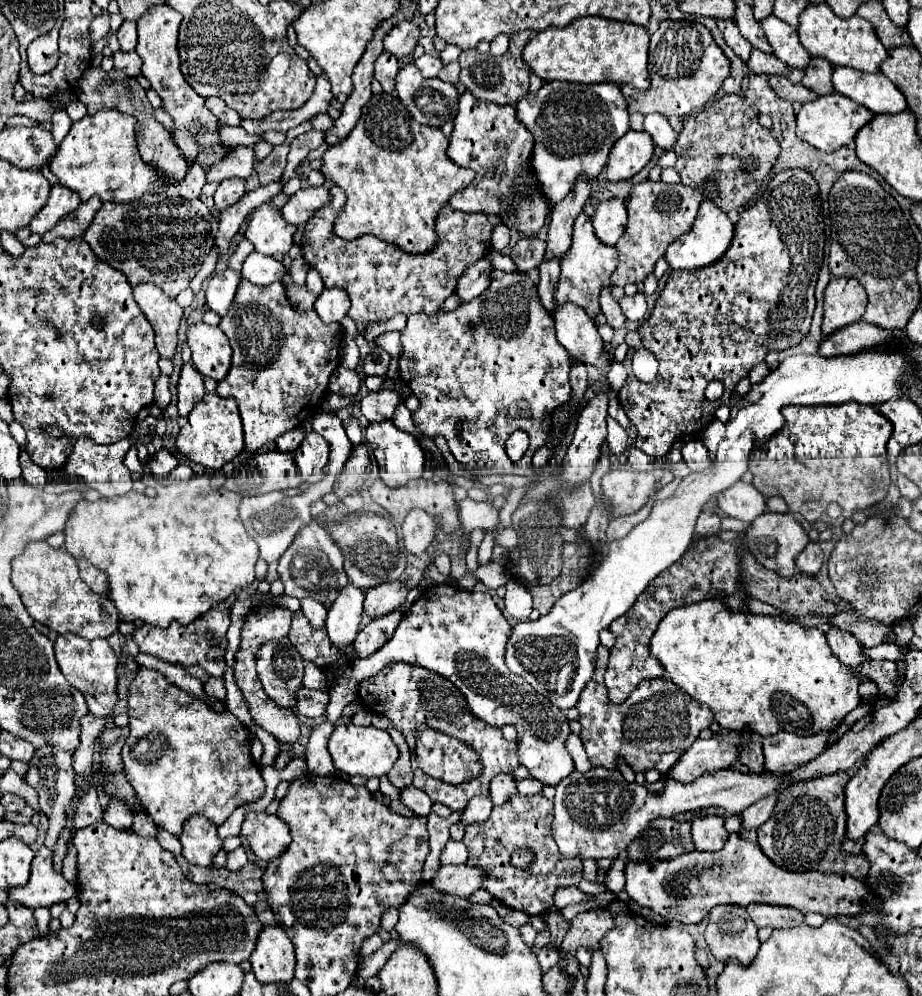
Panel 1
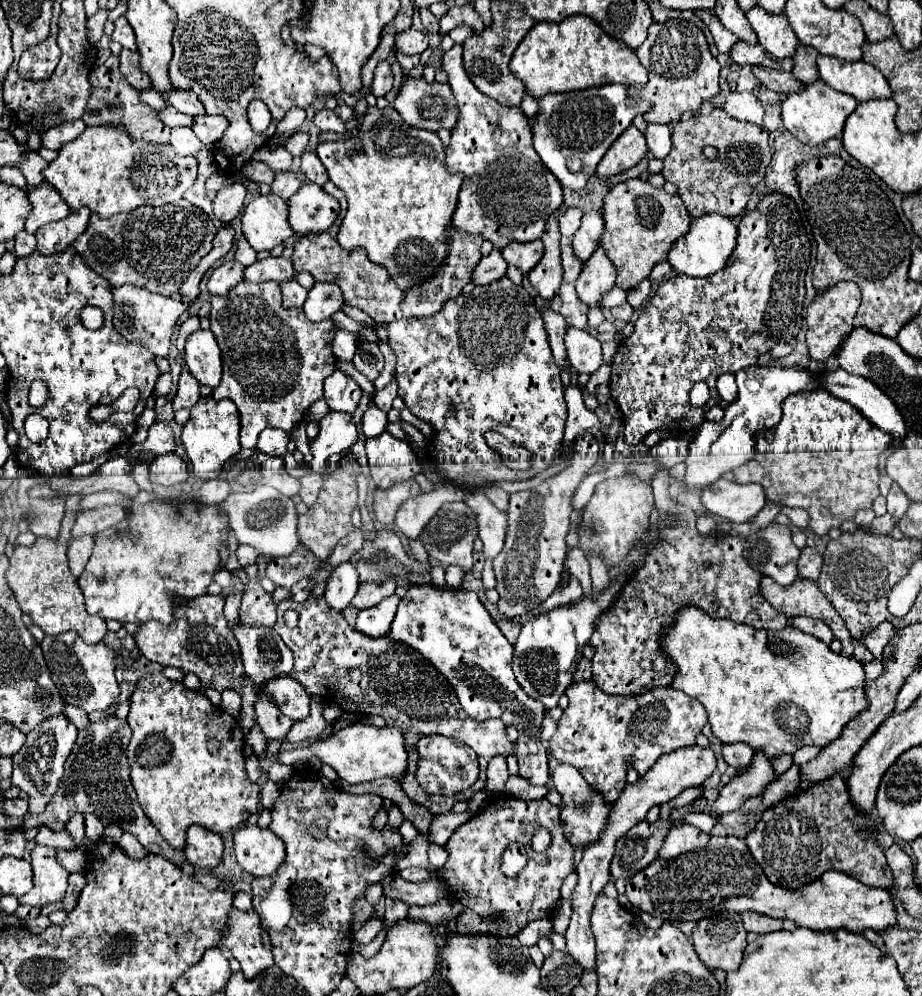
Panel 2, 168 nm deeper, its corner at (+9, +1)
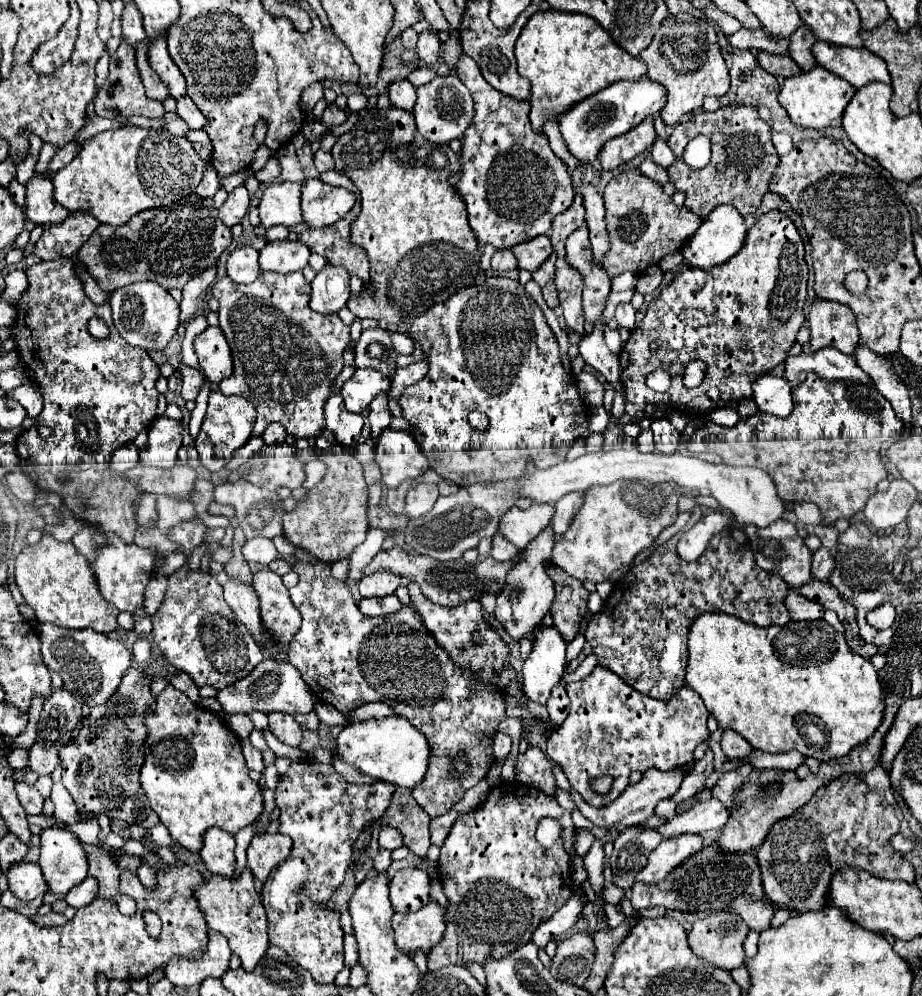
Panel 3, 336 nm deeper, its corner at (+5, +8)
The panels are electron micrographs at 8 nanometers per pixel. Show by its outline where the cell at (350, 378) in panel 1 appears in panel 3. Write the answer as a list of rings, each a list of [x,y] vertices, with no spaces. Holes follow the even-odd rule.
[[[356,370],[356,374],[344,382],[342,386],[342,396],[346,402],[346,408],[350,412],[364,412],[368,404],[374,400],[374,396],[388,392],[390,390],[390,380],[378,370]]]

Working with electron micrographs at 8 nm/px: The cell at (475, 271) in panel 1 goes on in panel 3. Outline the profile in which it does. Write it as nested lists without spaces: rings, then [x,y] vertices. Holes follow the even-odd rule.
[[[496,250],[494,256],[492,256],[492,268],[498,274],[514,270],[516,268],[516,256],[510,250]]]

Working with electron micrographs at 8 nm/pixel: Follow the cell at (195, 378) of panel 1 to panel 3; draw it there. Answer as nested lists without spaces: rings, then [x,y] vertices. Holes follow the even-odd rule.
[[[186,364],[180,366],[180,374],[182,374],[182,398],[184,400],[196,400],[202,384],[204,384],[204,376],[200,370],[190,368]]]

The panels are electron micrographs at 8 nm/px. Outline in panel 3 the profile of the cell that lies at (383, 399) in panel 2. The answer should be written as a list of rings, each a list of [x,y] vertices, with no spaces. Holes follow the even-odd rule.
[[[426,358],[424,360],[418,360],[406,368],[398,368],[392,376],[392,384],[390,384],[390,396],[394,400],[398,400],[400,392],[406,388],[406,386],[412,386],[416,382],[420,382],[424,376],[428,374],[428,362]]]

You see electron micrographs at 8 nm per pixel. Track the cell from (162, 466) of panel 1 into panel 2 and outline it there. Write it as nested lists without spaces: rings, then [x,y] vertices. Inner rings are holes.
[[[174,453],[156,455],[150,463],[150,481],[158,485],[176,485],[188,479],[188,467],[182,457]]]

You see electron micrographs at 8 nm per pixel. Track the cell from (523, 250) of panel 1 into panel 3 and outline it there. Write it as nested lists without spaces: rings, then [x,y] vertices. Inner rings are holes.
[[[544,234],[544,236],[538,236],[536,240],[530,240],[528,244],[518,244],[516,248],[512,248],[512,252],[518,258],[518,268],[534,272],[552,254],[552,244],[550,244],[550,238]]]

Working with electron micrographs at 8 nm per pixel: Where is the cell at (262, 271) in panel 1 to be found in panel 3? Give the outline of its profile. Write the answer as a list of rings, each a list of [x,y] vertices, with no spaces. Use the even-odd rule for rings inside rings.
[[[276,240],[268,242],[260,252],[260,270],[262,272],[298,272],[308,264],[310,248],[292,242],[292,240]]]

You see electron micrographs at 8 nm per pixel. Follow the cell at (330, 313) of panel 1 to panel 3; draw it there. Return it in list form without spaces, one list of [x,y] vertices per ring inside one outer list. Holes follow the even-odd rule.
[[[326,264],[312,280],[310,308],[320,314],[332,314],[346,306],[350,298],[348,272],[342,266]]]

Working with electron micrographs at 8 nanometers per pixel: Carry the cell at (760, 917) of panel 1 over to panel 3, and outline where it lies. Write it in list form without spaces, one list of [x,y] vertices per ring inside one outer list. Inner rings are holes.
[[[740,896],[730,902],[730,912],[738,914],[750,930],[762,932],[770,928],[770,918],[774,916],[776,908],[768,898],[758,898],[754,900],[752,896]]]

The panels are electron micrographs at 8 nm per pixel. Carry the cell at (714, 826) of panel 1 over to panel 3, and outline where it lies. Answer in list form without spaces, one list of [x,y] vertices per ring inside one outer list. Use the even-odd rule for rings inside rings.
[[[680,836],[680,840],[662,840],[650,854],[648,866],[636,876],[642,884],[662,882],[674,868],[702,850],[702,836]]]

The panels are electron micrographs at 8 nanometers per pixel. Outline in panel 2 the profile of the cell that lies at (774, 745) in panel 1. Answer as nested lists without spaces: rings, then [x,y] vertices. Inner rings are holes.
[[[756,751],[750,767],[722,787],[720,797],[712,805],[712,813],[730,813],[740,809],[746,799],[760,795],[776,777],[778,775],[772,767],[772,759],[764,751]]]

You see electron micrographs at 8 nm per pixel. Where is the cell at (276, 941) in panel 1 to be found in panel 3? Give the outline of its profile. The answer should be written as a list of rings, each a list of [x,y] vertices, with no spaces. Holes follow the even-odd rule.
[[[246,868],[242,876],[236,880],[228,880],[216,874],[204,876],[204,882],[192,890],[192,896],[196,898],[200,910],[204,912],[208,928],[228,938],[228,946],[242,960],[244,970],[254,970],[268,948],[268,932],[266,932],[266,912],[258,892],[254,890],[252,872]]]

